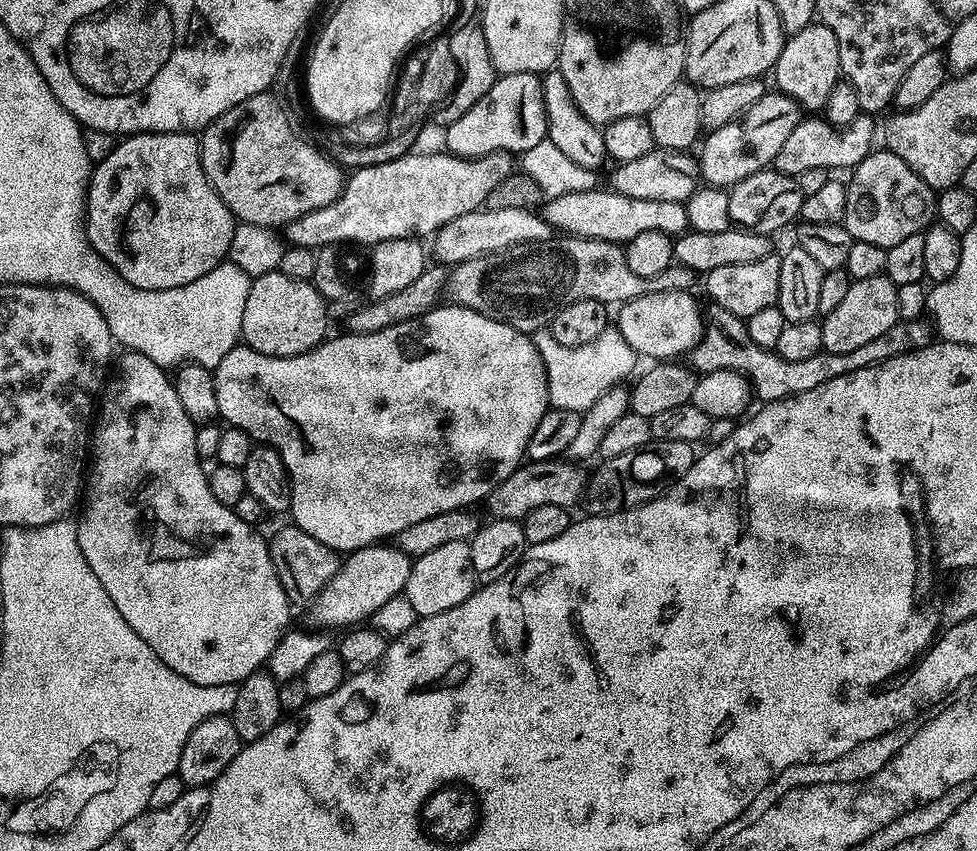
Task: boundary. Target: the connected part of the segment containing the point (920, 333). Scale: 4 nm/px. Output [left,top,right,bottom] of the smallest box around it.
[690,303,934,402]

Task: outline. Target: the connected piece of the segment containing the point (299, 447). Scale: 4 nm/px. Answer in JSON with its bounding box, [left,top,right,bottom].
[212,302,550,554]

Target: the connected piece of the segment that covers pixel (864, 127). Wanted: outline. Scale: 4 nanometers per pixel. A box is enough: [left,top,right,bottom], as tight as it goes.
[774,114,878,177]

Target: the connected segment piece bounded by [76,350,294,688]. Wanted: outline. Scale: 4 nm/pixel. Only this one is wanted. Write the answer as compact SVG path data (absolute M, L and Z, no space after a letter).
M131 350L123 353L124 357L117 359L114 364L114 375L107 381L102 392L102 399L98 404L99 415L95 417L94 427L90 432L90 467L86 472L86 500L88 505L84 508L80 520L76 524L76 529L80 537L78 546L82 554L86 554L90 570L98 574L98 582L106 586L106 594L118 606L118 611L122 613L122 618L130 622L134 629L134 634L170 666L182 678L194 682L200 688L223 688L225 686L239 686L248 676L261 671L272 659L274 650L284 633L289 631L288 619L294 611L293 605L288 599L286 590L274 570L272 555L268 549L269 541L259 536L257 529L253 525L242 522L238 518L235 508L222 506L218 498L214 498L214 493L210 490L208 472L203 468L202 458L196 449L196 429L197 425L182 410L182 401L176 393L176 386L173 377L163 368L159 368L150 358L146 358L141 352Z

